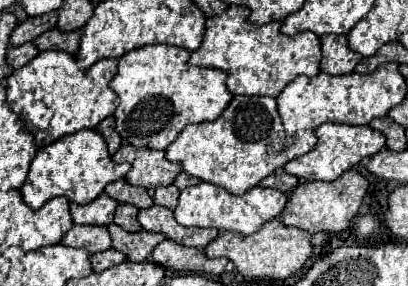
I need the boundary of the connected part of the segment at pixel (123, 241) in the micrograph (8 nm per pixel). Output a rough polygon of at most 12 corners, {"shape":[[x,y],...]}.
{"shape":[[108,225],[112,249],[128,261],[146,261],[154,245],[166,235],[136,231],[126,233]]}

